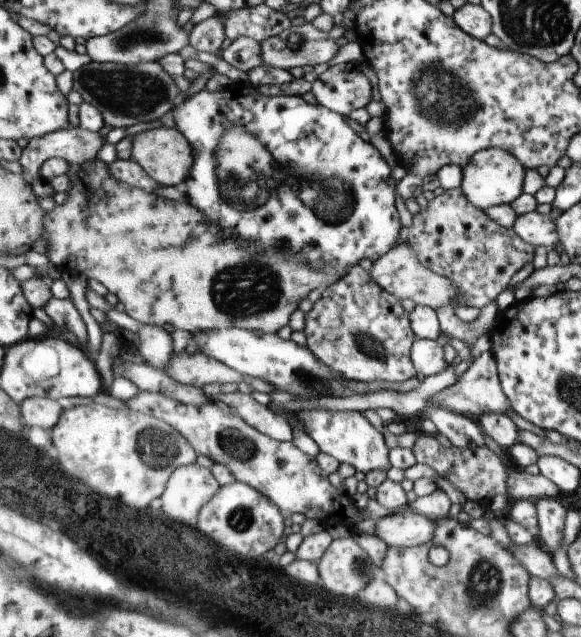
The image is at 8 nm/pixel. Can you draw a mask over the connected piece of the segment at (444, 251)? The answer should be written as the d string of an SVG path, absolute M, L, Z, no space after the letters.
M463 187L448 189L430 201L428 208L414 216L413 226L403 229L400 244L403 241L413 246L425 266L459 284L461 298L457 306L476 306L483 311L499 300L499 296L509 287L509 280L515 272L519 272L525 264L533 262L533 245L525 242L513 228L505 228L496 219L491 218L485 209L477 208L465 194Z

